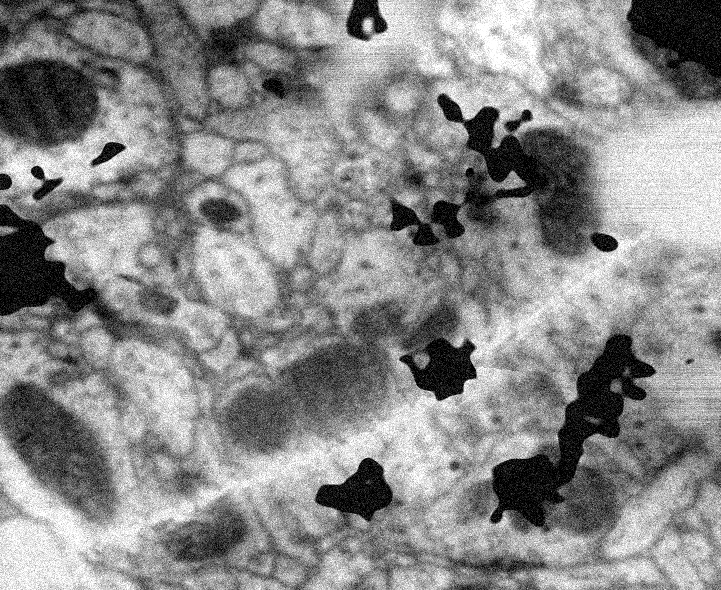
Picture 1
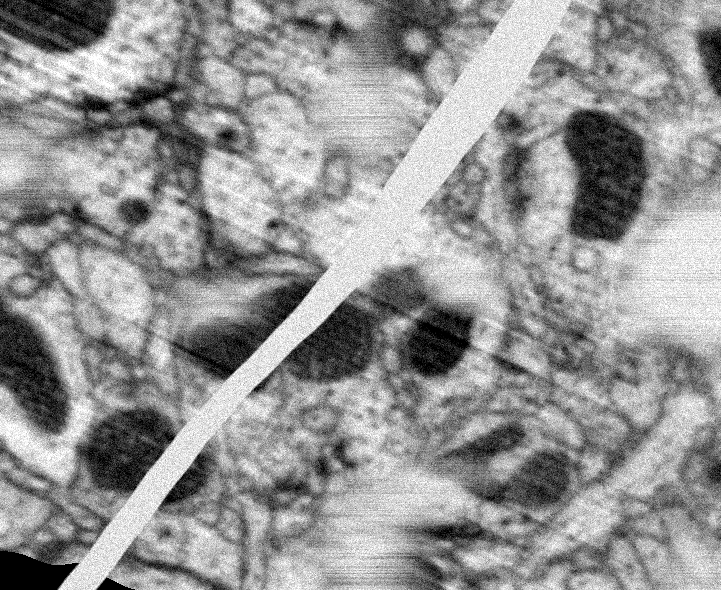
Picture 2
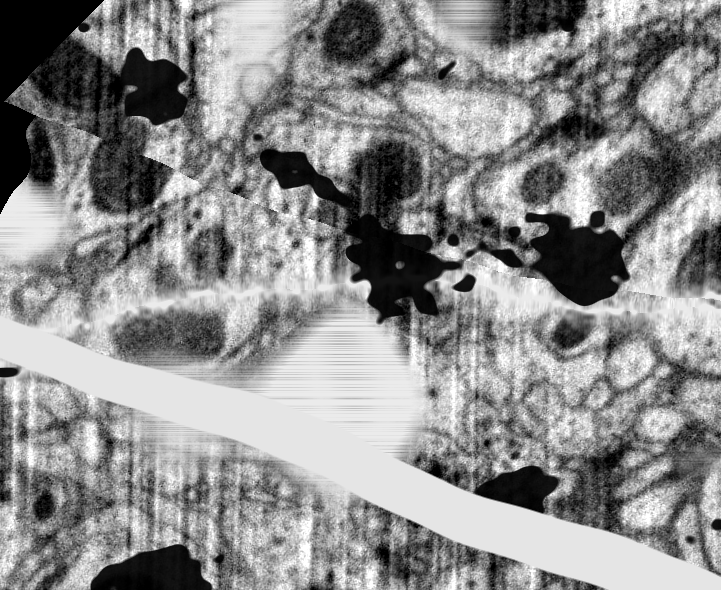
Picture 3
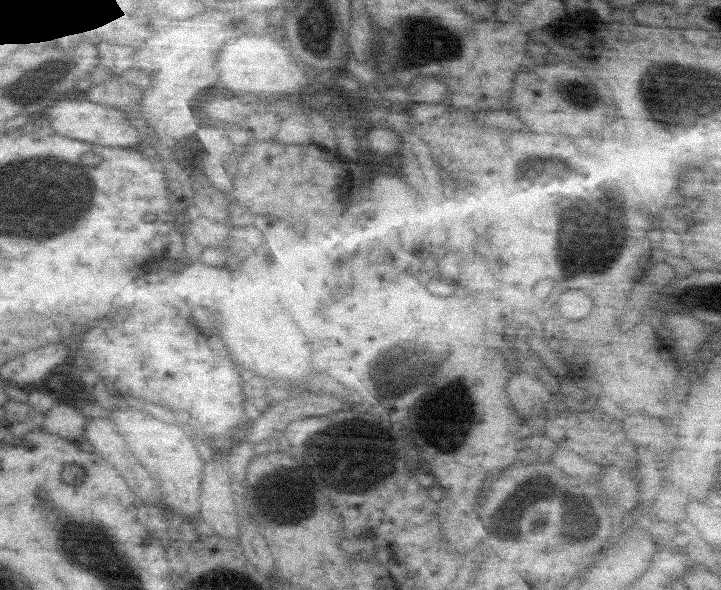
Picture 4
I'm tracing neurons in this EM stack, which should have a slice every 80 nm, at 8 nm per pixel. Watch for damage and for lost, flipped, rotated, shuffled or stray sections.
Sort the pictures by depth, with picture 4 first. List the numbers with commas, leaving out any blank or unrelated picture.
4, 2, 1, 3

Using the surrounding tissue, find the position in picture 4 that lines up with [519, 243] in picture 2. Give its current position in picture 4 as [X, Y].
[506, 296]

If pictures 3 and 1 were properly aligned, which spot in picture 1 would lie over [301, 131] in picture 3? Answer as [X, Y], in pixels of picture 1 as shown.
[302, 495]

